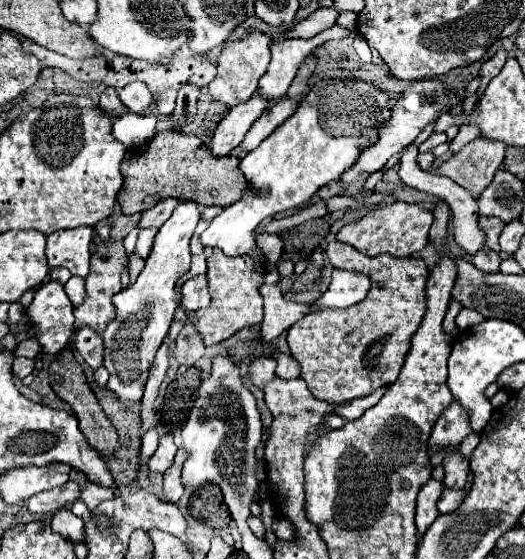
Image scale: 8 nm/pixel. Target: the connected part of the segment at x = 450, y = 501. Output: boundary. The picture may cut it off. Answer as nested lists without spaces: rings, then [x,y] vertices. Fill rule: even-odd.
[[[443,488],[439,502],[437,502],[437,510],[439,514],[451,514],[453,510],[457,510],[463,500],[465,500],[467,492],[465,490],[453,490],[453,488]]]

